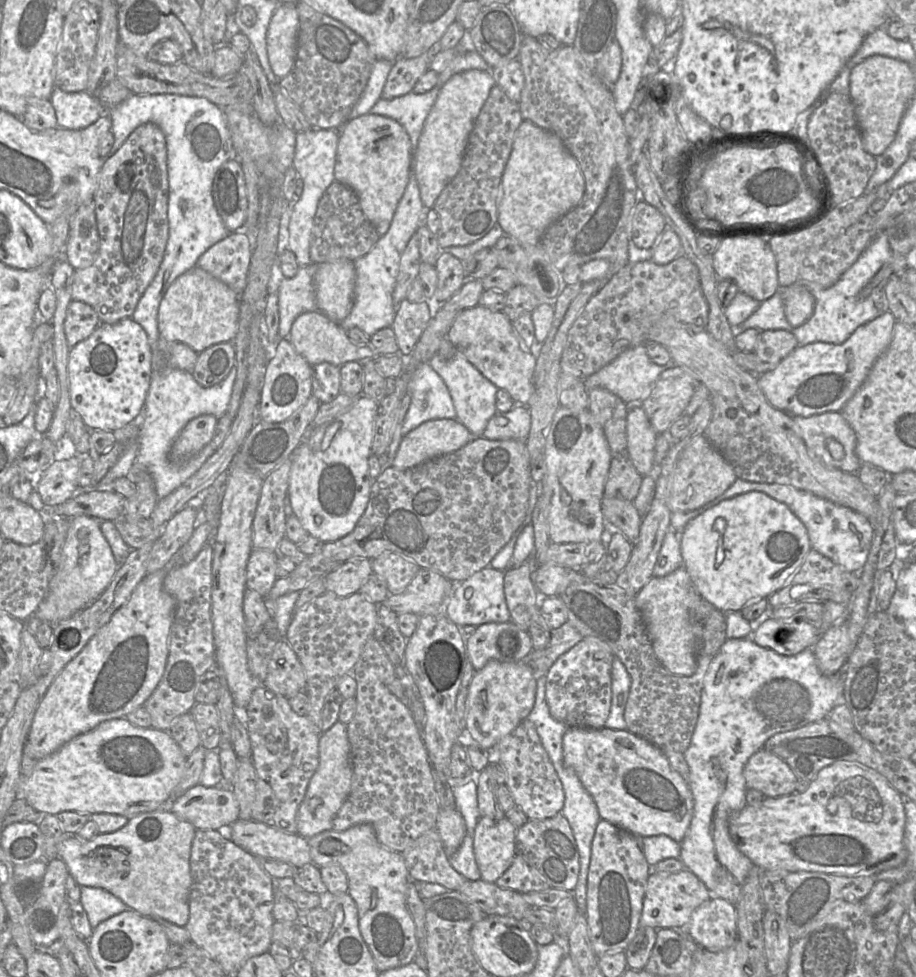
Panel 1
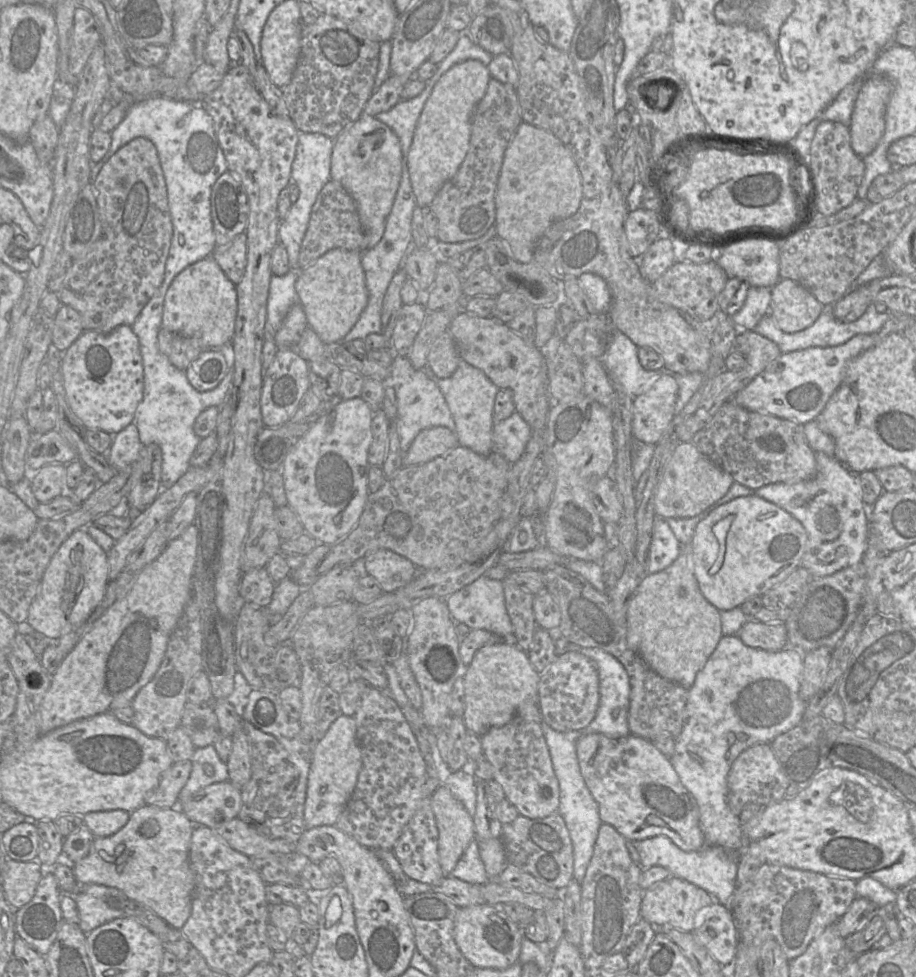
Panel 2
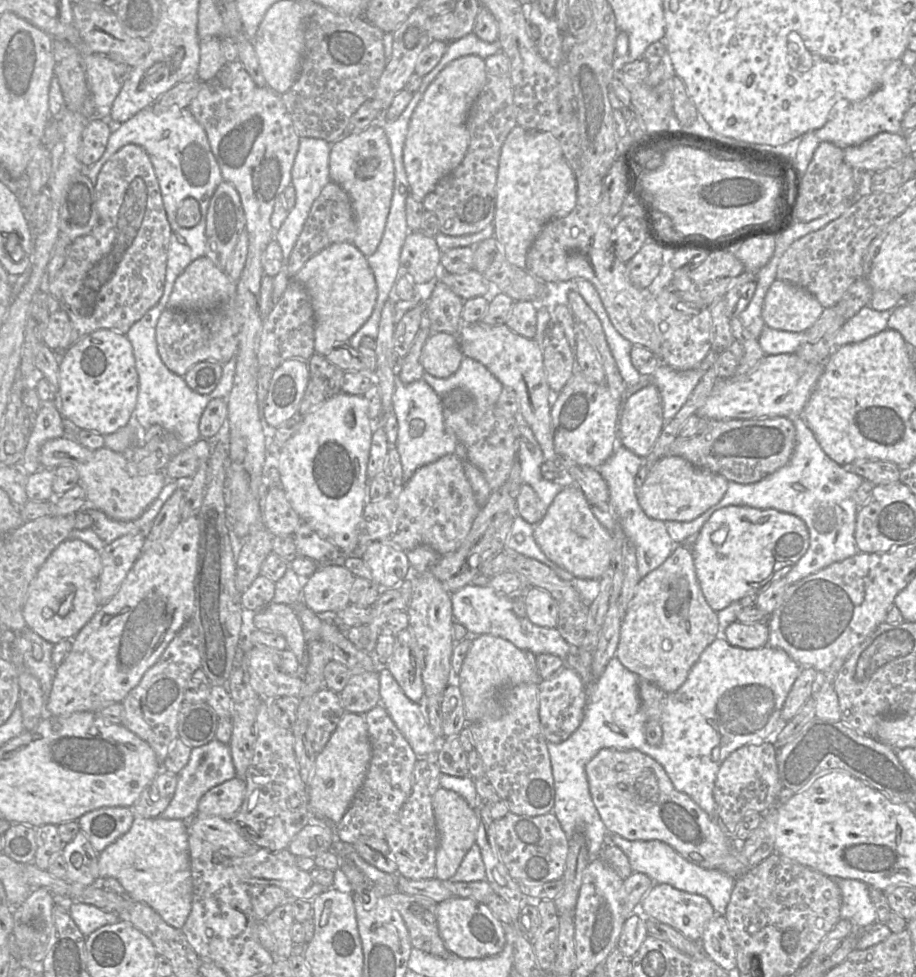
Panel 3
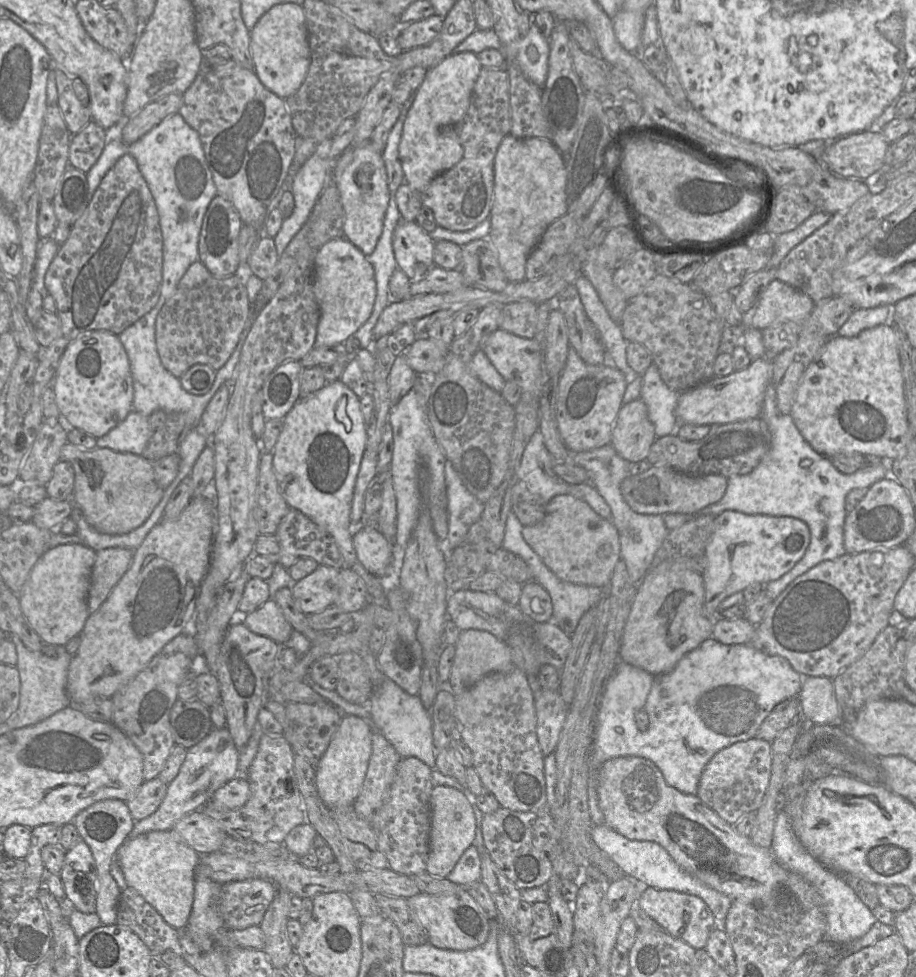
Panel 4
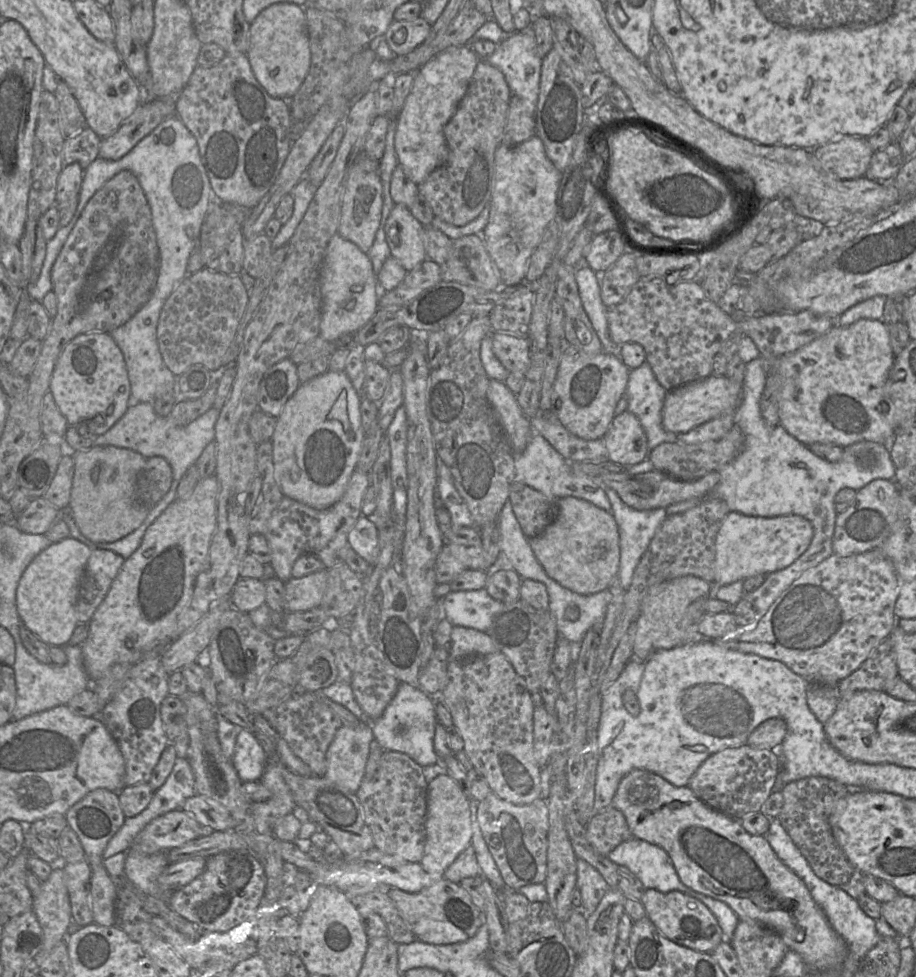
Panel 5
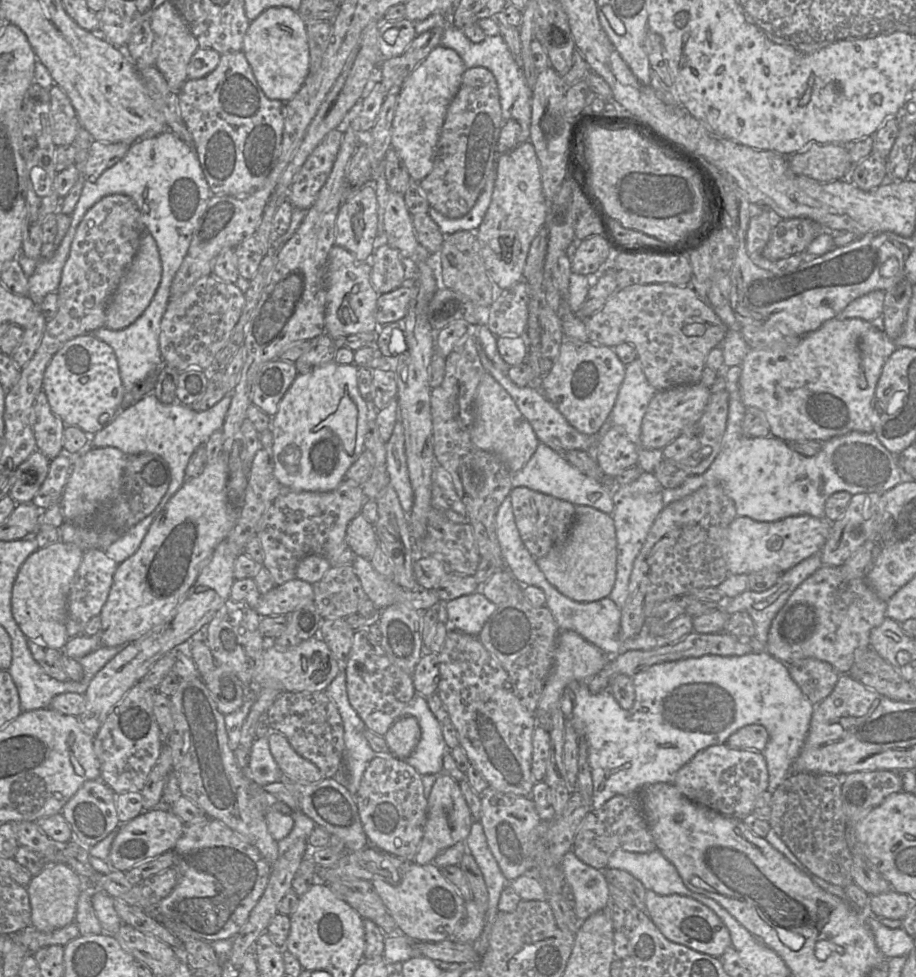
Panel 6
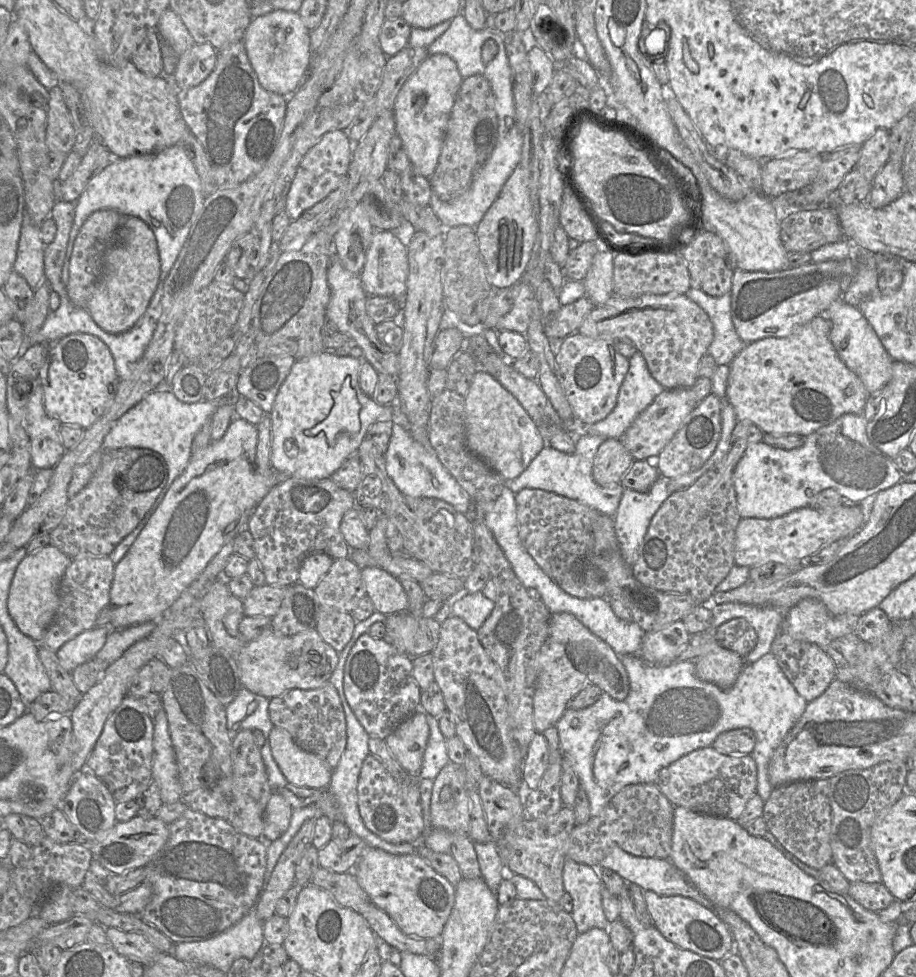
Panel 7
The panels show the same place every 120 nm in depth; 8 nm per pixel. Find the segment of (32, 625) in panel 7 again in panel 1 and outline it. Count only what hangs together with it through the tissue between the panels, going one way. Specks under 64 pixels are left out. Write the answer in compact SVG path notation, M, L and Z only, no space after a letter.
M86 515L70 519L59 564L49 580L47 594L34 613L42 622L52 626L70 618L97 600L112 581L118 565L100 524L100 520Z

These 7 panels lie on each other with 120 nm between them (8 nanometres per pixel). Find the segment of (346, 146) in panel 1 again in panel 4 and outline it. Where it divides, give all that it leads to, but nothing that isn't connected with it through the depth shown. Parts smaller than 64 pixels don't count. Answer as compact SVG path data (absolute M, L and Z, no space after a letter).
M369 143L349 147L332 163L332 182L339 190L344 208L343 235L365 256L369 256L382 233L390 198L382 153Z

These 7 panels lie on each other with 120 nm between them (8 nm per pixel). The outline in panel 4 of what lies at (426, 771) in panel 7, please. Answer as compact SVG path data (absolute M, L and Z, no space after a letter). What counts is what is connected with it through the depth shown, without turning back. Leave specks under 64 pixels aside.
M386 677L383 682L373 688L373 693L366 704L371 718L368 721L373 728L379 730L385 738L393 745L397 753L403 757L416 757L432 769L436 769L436 749L433 744L433 721L431 711L427 710L418 695L405 692L392 679Z

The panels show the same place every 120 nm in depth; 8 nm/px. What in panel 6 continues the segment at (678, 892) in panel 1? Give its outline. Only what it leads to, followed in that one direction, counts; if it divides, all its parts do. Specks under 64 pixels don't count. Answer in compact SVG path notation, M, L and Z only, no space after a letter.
M645 892L646 913L662 935L671 942L682 944L694 951L720 958L731 947L729 930L720 918L702 903L678 894L658 895Z

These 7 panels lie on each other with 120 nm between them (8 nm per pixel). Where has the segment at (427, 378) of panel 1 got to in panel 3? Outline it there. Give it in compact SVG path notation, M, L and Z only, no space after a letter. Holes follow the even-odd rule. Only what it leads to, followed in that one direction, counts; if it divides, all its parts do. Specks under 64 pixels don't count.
M397 373L394 383L392 409L398 423L395 446L400 455L403 480L406 482L420 467L433 463L445 455L454 454L459 442L454 433L445 426L441 398L423 379L405 384ZM413 419L421 419L425 424L422 435L418 437L412 437L409 432L410 422Z

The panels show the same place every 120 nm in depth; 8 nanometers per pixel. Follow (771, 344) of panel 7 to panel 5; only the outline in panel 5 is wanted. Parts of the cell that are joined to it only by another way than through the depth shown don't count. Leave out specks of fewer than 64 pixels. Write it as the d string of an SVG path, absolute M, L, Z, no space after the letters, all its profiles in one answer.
M862 318L848 326L836 323L826 333L796 351L766 360L770 368L778 371L782 380L778 394L780 425L806 446L820 442L844 448L859 441L890 445L896 430L887 420L881 403L894 359L889 333L882 320Z

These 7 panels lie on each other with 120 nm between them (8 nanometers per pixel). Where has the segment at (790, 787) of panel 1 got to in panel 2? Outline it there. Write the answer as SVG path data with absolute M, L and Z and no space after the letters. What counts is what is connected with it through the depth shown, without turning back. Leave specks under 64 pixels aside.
M761 743L744 750L734 760L727 776L727 802L730 809L739 815L744 805L750 802L766 806L785 798L790 782L778 762L771 745Z

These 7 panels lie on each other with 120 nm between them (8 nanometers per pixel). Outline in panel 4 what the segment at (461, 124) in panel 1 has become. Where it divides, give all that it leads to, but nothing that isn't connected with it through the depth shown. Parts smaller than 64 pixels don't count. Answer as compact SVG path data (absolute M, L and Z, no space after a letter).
M470 51L452 53L436 66L427 69L423 82L415 91L402 129L399 160L405 182L418 192L422 192L438 174L461 160L463 147L454 125L467 112L481 68L477 54Z

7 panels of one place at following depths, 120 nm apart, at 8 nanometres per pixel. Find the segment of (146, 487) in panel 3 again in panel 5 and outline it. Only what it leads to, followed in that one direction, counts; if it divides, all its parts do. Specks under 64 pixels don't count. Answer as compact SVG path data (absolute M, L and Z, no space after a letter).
M93 446L70 454L74 459L74 477L69 509L80 532L94 543L109 543L135 531L151 510L136 498L137 479L146 458L115 446Z

